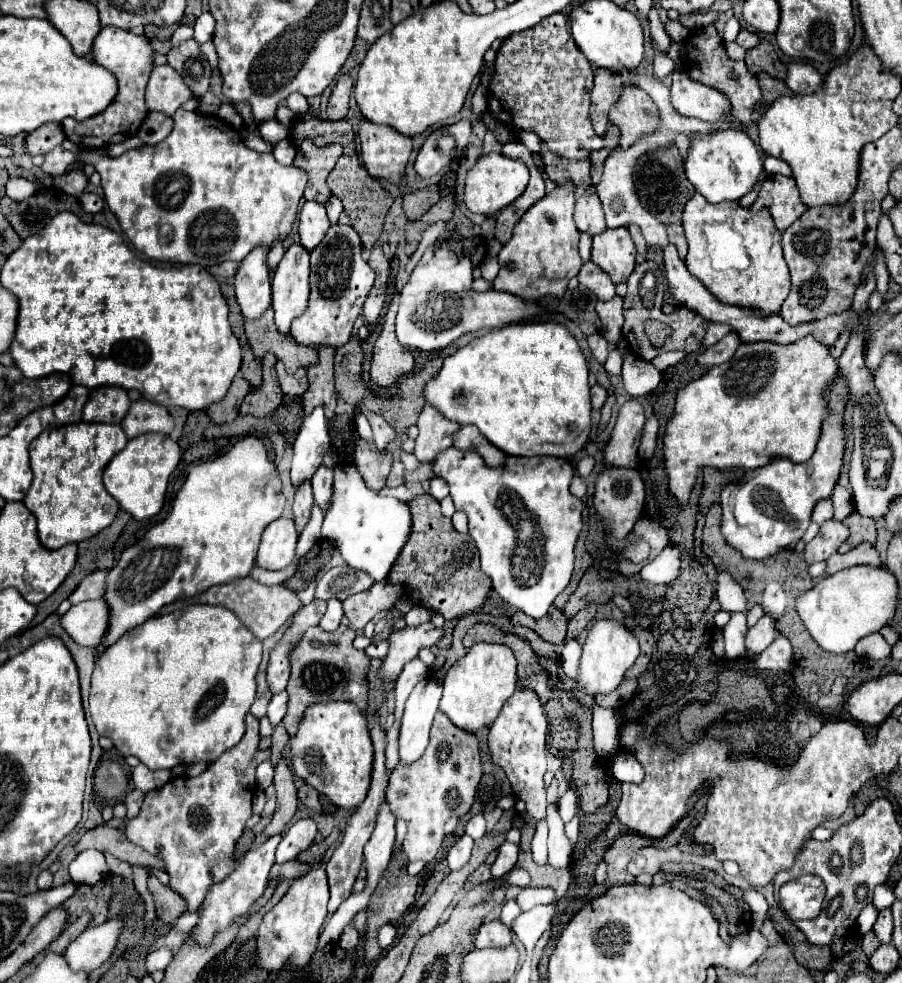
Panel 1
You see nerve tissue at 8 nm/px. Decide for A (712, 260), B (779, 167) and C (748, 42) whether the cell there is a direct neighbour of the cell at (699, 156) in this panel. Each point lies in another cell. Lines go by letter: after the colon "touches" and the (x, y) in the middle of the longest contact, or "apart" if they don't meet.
A: touches (712, 202)
B: touches (764, 167)
C: apart

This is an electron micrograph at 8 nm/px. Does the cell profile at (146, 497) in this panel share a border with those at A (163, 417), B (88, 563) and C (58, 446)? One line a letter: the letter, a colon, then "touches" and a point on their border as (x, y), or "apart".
A: touches (149, 431)
B: touches (126, 511)
C: touches (103, 473)

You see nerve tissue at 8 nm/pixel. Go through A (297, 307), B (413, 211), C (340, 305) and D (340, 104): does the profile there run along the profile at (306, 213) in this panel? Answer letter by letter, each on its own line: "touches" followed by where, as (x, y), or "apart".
A: touches (303, 249)
B: apart
C: touches (322, 240)
D: apart

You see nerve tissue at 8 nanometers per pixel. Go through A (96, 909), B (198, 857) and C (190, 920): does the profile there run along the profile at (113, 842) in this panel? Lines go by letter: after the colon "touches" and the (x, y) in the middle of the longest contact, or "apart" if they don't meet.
A: apart
B: touches (144, 849)
C: apart

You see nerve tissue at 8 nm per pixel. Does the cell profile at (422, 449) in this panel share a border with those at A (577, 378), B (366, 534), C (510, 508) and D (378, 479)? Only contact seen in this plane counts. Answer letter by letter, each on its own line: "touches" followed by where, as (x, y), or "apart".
A: touches (443, 413)
B: apart
C: touches (438, 452)
D: apart

